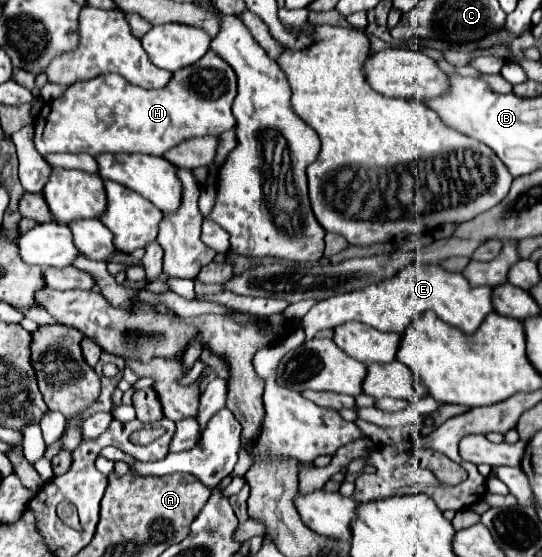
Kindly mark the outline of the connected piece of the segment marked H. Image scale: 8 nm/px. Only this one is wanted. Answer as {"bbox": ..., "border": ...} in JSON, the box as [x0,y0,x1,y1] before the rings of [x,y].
{"bbox":[34,52,238,156],"border":[[[208,52],[204,60],[198,60],[192,64],[192,68],[182,68],[180,72],[174,72],[172,84],[162,90],[144,90],[136,88],[134,84],[128,84],[122,76],[116,74],[104,74],[96,76],[92,80],[76,82],[64,92],[64,96],[46,102],[40,114],[36,116],[34,124],[34,146],[42,156],[58,154],[58,152],[70,152],[70,154],[92,154],[100,156],[104,152],[110,154],[150,154],[150,156],[164,156],[172,146],[180,144],[186,138],[192,136],[218,136],[226,130],[230,130],[236,124],[236,118],[232,114],[232,102],[238,92],[238,78],[232,66],[226,64],[216,52]]]}

